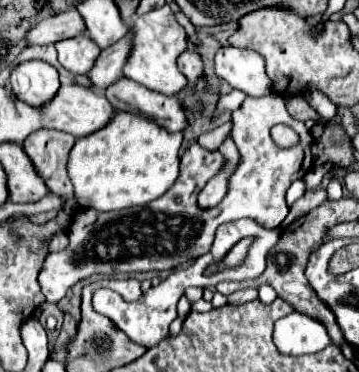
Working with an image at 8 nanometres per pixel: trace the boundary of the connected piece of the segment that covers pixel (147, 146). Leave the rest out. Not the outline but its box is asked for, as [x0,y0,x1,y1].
[67,111,183,211]

